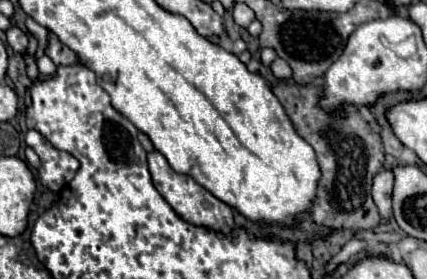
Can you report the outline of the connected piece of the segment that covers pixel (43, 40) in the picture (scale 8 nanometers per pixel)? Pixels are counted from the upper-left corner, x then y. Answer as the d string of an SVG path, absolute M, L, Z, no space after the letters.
M27 17L25 21L26 28L31 35L33 35L38 40L38 47L34 58L37 60L44 55L45 48L48 44L48 30L38 24L35 20Z

